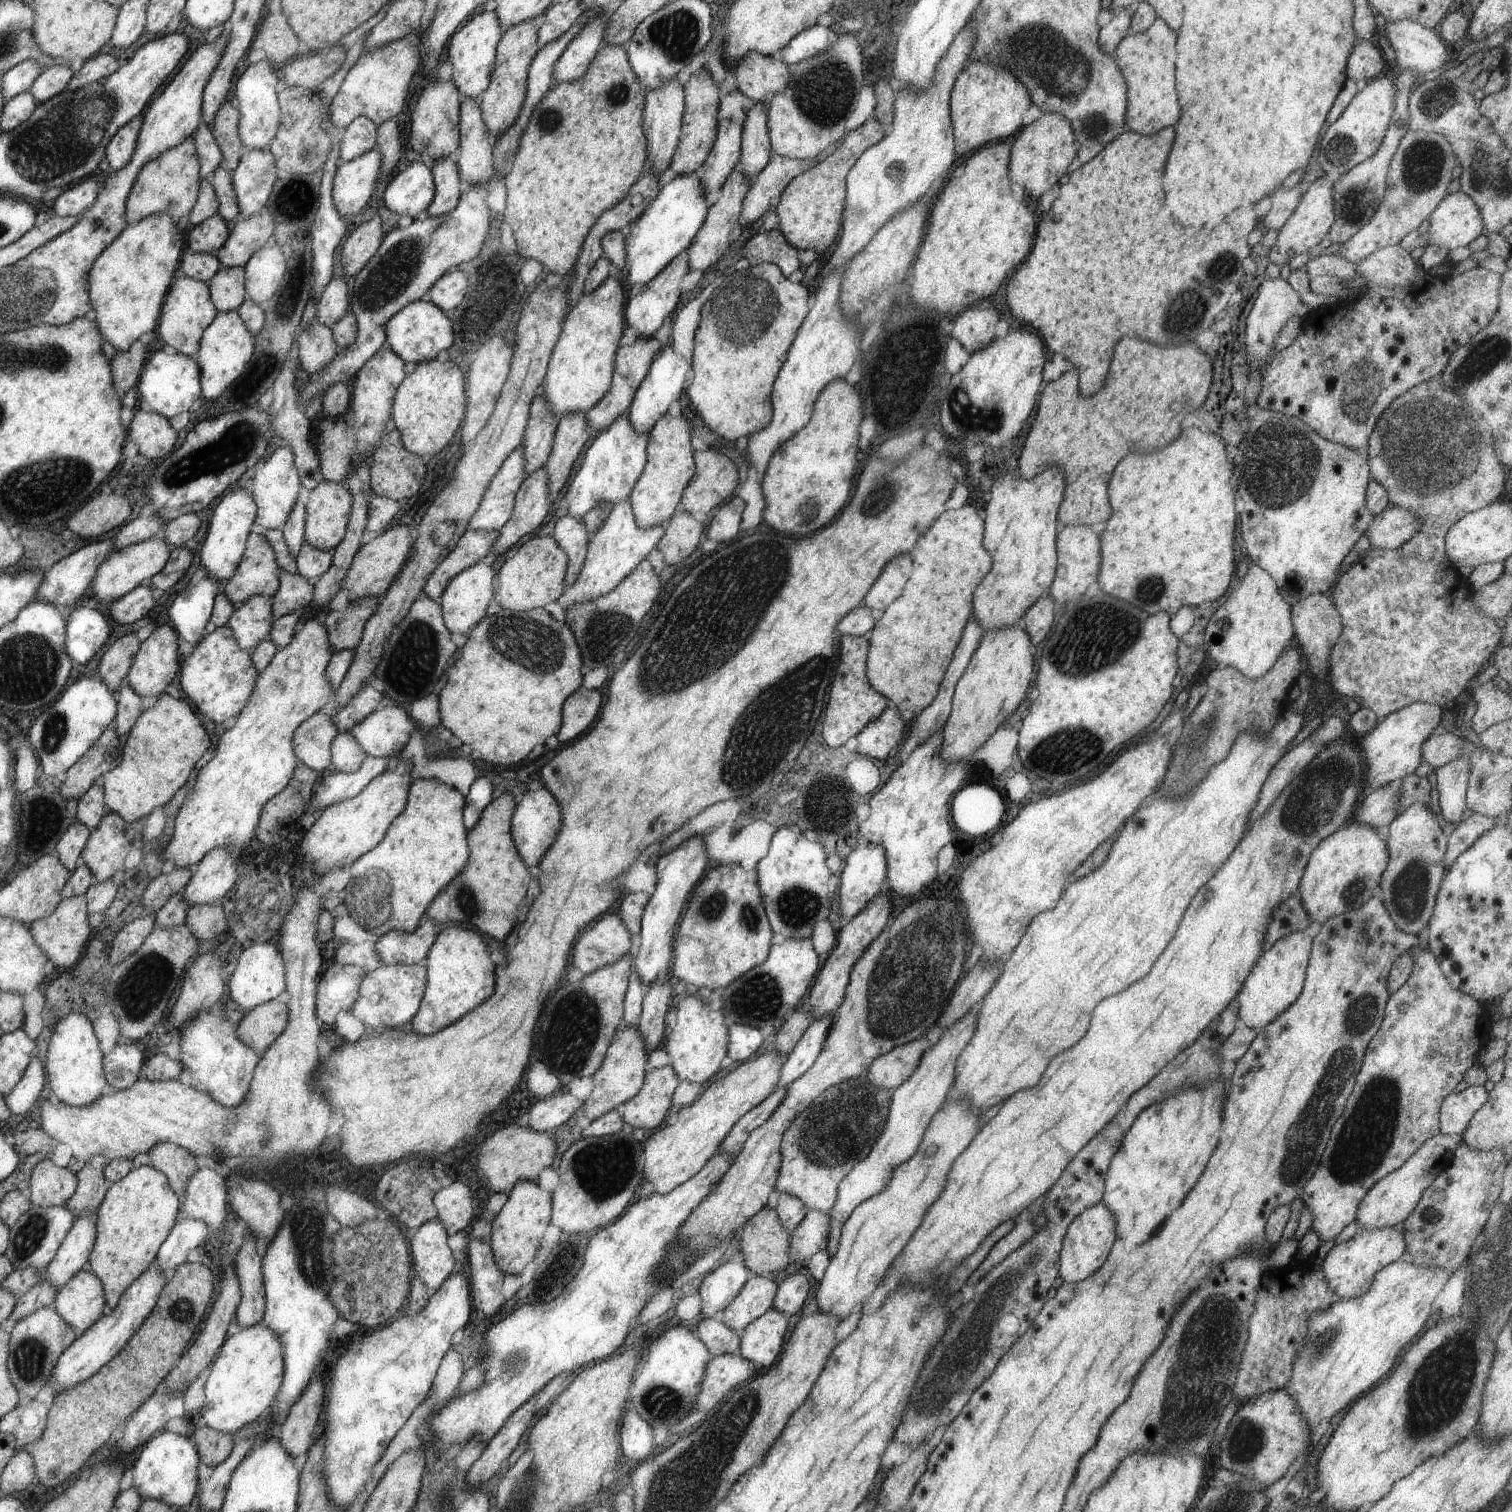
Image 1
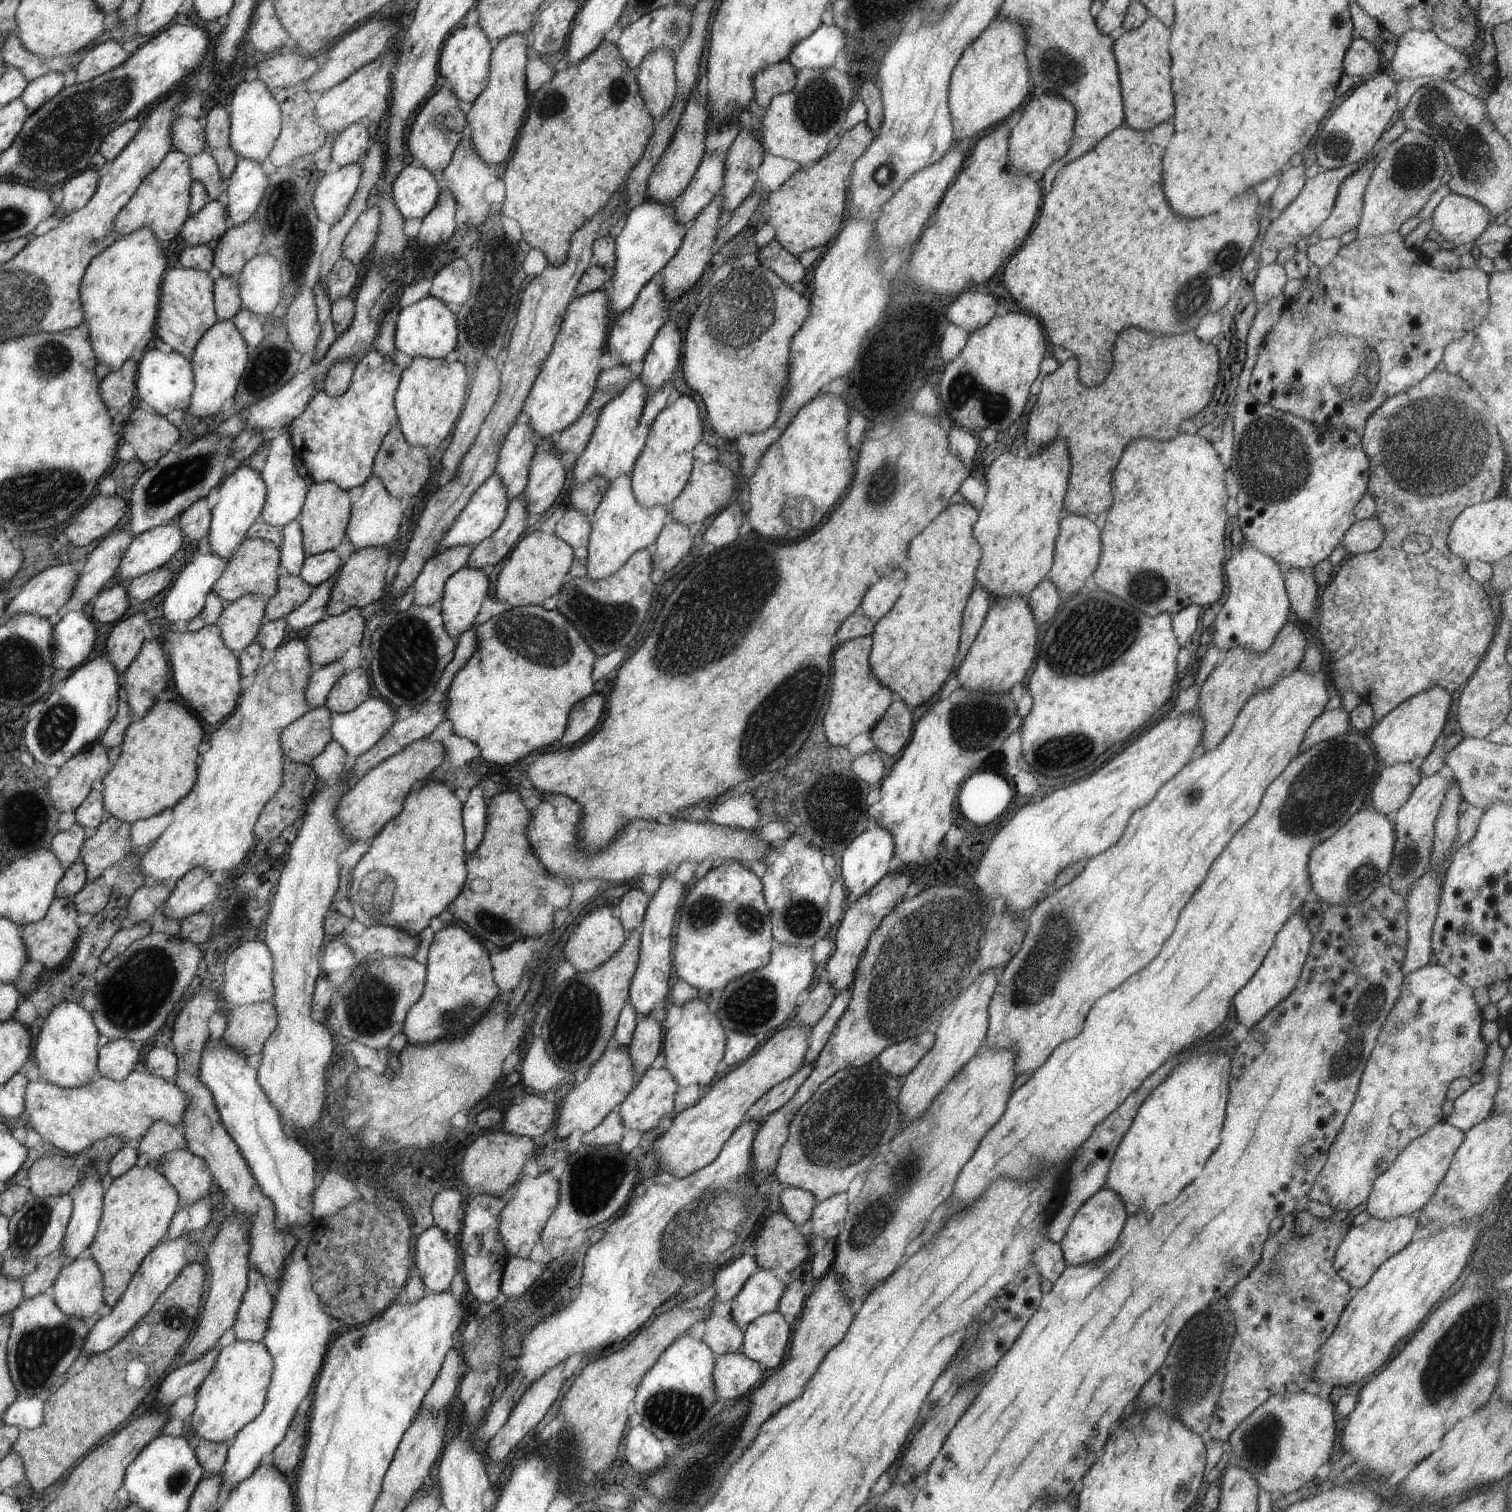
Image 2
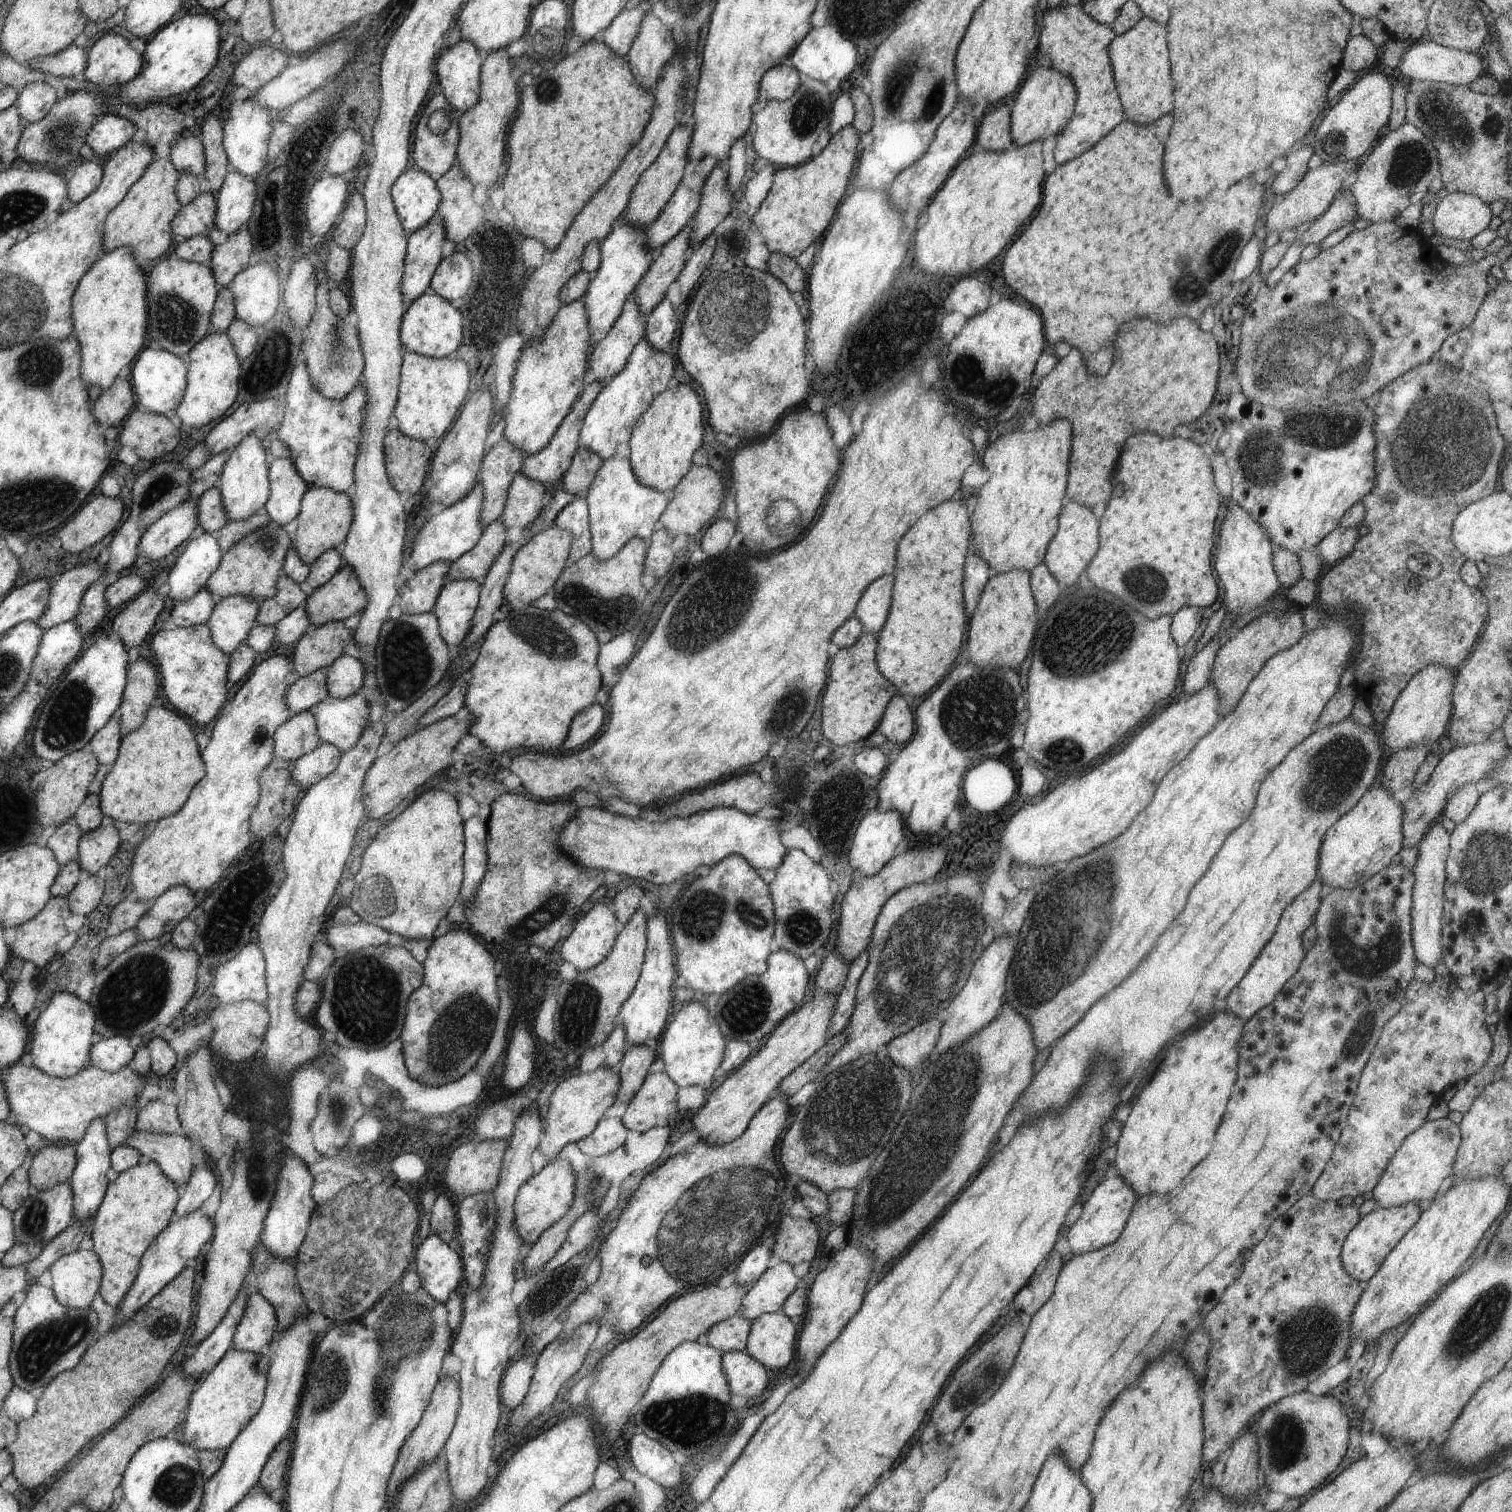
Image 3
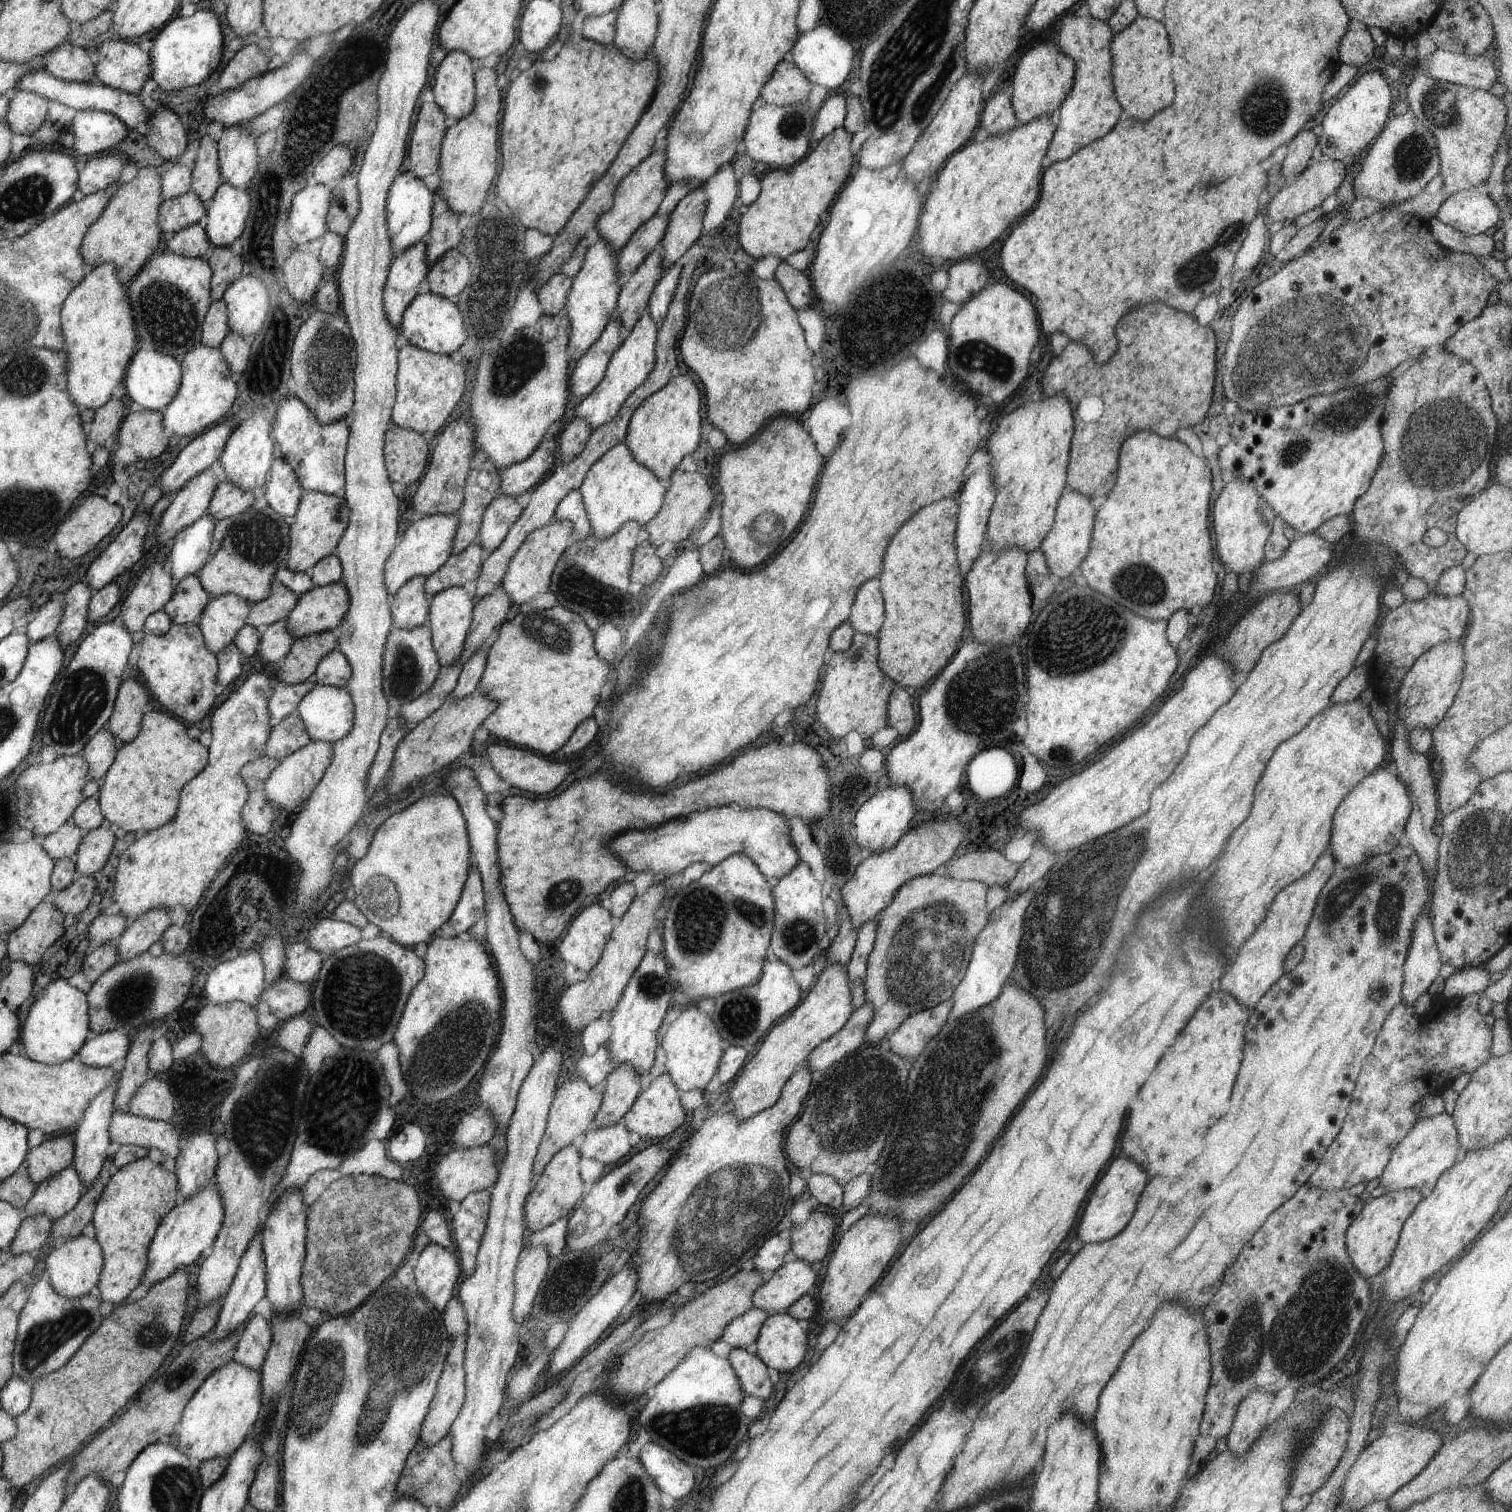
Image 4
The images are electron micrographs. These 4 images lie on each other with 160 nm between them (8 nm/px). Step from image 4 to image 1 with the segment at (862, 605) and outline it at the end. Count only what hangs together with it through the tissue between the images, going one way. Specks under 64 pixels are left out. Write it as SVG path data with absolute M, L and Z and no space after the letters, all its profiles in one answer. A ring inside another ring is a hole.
M900 554L886 564L878 580L872 584L868 596L864 596L864 604L872 610L882 610L892 604L904 590L908 576L912 572L912 560L908 554Z

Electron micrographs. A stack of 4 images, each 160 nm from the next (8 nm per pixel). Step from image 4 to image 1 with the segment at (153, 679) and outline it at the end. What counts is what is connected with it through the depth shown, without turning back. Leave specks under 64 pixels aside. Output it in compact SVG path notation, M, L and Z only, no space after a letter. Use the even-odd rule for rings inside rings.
M229 626L216 628L194 647L190 658L183 659L180 688L188 700L216 724L236 719L253 696L260 672L252 662L251 653L238 644L235 632Z

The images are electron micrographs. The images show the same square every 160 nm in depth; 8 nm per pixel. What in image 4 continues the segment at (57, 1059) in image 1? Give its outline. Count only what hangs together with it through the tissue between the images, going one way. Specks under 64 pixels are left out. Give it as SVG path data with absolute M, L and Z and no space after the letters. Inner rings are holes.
M66 979L47 984L31 1007L23 1027L21 1041L24 1056L47 1065L59 1065L77 1058L85 1043L92 1038L89 1024L89 1001L86 993L72 987Z

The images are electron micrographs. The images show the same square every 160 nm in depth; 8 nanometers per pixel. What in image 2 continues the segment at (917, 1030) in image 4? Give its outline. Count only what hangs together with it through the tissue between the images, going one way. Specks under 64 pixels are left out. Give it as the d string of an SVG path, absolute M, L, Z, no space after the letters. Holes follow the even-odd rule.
M925 1032L914 1038L894 1043L878 1056L880 1068L891 1077L904 1078L932 1048L935 1033Z

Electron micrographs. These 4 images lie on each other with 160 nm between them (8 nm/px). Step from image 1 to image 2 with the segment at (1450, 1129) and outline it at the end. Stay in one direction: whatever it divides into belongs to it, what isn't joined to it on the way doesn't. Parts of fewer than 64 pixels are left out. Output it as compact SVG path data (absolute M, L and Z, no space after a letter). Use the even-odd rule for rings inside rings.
M1499 1070L1494 1075L1483 1075L1483 1080L1453 1101L1453 1110L1446 1122L1462 1132L1470 1130L1493 1112L1494 1095L1499 1085Z

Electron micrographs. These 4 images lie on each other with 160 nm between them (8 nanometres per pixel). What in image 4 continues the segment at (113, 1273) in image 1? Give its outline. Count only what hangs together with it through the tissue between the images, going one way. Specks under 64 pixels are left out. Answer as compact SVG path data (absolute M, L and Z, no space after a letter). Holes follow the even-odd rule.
M121 1145L112 1155L119 1170L109 1178L91 1220L96 1228L95 1239L103 1252L101 1282L98 1294L106 1302L123 1304L136 1288L148 1267L149 1244L166 1215L176 1206L176 1176L146 1157L148 1149Z

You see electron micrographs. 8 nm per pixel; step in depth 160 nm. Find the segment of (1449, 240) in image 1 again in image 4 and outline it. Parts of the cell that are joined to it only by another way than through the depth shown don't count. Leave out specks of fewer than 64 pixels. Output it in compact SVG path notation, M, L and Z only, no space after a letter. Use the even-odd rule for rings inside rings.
M1468 189L1446 197L1435 217L1461 233L1474 236L1495 226L1502 215L1488 195Z

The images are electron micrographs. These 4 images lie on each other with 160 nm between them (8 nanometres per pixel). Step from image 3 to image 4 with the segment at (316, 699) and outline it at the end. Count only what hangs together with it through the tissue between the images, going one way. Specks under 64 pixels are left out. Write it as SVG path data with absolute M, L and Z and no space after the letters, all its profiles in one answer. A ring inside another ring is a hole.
M279 681L273 698L270 699L270 726L280 724L284 718L294 713L301 698L304 698L314 687L315 684L312 681L304 681L295 685Z

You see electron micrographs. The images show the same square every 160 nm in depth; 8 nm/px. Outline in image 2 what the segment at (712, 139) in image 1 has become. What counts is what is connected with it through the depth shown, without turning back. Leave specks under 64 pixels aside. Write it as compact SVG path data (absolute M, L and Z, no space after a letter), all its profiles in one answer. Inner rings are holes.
M696 88L687 100L668 148L651 170L652 174L647 182L647 193L649 196L646 199L656 199L665 203L676 201L693 180L693 176L696 174L705 156L707 148L706 130L708 130L708 120L710 120L710 108L696 104L694 95L698 95Z

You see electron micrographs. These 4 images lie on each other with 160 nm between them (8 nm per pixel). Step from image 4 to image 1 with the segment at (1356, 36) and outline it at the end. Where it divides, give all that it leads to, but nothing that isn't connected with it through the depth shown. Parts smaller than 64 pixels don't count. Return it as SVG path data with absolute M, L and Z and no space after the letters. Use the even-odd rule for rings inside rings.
M1358 40L1350 52L1345 74L1347 80L1352 80L1362 86L1370 78L1379 76L1385 66L1386 62L1380 50L1377 50L1370 41Z

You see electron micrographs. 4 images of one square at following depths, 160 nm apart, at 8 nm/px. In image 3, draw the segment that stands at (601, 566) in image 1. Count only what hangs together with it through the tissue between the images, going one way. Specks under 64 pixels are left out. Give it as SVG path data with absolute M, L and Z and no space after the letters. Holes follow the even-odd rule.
M606 459L585 496L589 508L591 554L599 561L618 555L635 537L650 539L669 506L670 495L648 488L638 480L628 459Z

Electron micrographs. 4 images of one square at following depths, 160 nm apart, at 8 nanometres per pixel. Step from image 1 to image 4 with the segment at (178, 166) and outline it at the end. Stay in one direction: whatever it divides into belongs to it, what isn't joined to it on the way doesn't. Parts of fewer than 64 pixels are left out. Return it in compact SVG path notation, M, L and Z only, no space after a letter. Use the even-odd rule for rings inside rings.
M160 168L139 169L130 182L117 188L104 214L89 228L82 246L87 264L94 268L112 261L118 268L119 279L128 286L156 252L168 248L159 224L159 209L164 199Z

